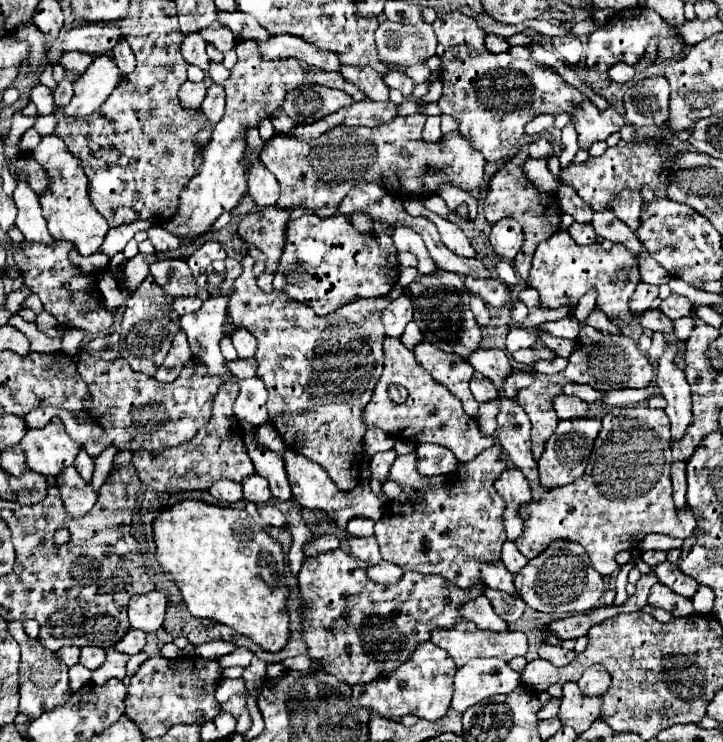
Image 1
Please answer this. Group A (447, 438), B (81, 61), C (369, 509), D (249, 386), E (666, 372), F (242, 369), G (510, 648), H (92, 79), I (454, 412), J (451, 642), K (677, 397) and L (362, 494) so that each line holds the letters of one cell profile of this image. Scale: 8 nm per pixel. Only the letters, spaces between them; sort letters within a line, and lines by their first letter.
A I
B
C L
D
E K
F
G J
H

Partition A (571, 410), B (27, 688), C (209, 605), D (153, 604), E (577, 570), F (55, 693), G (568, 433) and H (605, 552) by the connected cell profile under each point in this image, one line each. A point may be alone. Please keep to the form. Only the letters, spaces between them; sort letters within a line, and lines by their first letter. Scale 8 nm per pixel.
A
B F
C
D
E
G
H

